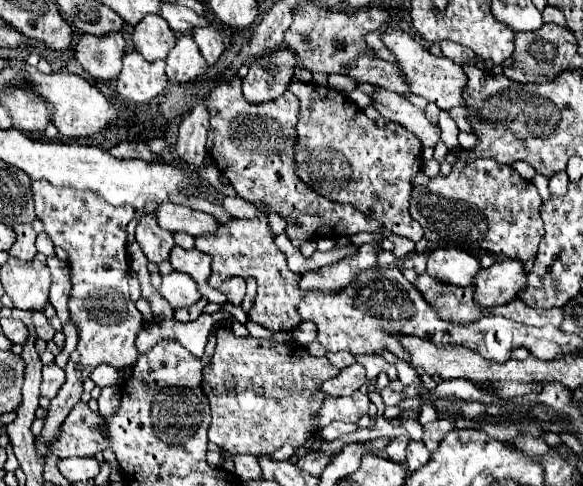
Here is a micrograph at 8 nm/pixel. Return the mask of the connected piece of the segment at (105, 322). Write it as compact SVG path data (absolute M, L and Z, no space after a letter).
M45 180L31 182L35 200L35 214L43 220L45 232L53 238L55 246L69 254L71 268L71 296L69 312L79 328L79 344L71 352L65 366L67 380L59 394L47 408L41 434L35 438L39 458L51 454L51 444L59 438L59 428L77 402L81 402L83 380L101 364L109 362L117 370L131 368L137 362L135 338L143 330L143 314L135 308L127 288L127 224L135 216L131 206L111 206L93 190L77 190L73 186L53 186Z

